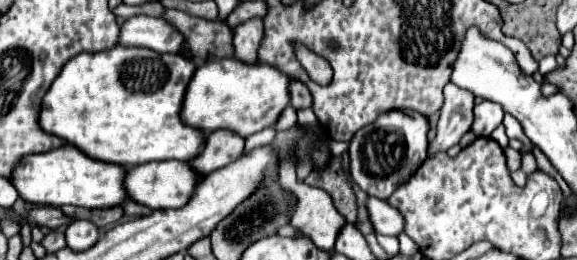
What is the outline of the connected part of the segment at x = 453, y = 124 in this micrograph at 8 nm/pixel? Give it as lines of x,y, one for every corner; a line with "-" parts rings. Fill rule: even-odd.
448,83
444,87
444,105
440,109
438,133
428,145
428,157
434,157
440,151
448,151
460,141
466,131
470,131
474,119
472,107
474,95
470,95
470,91
460,89
454,83

